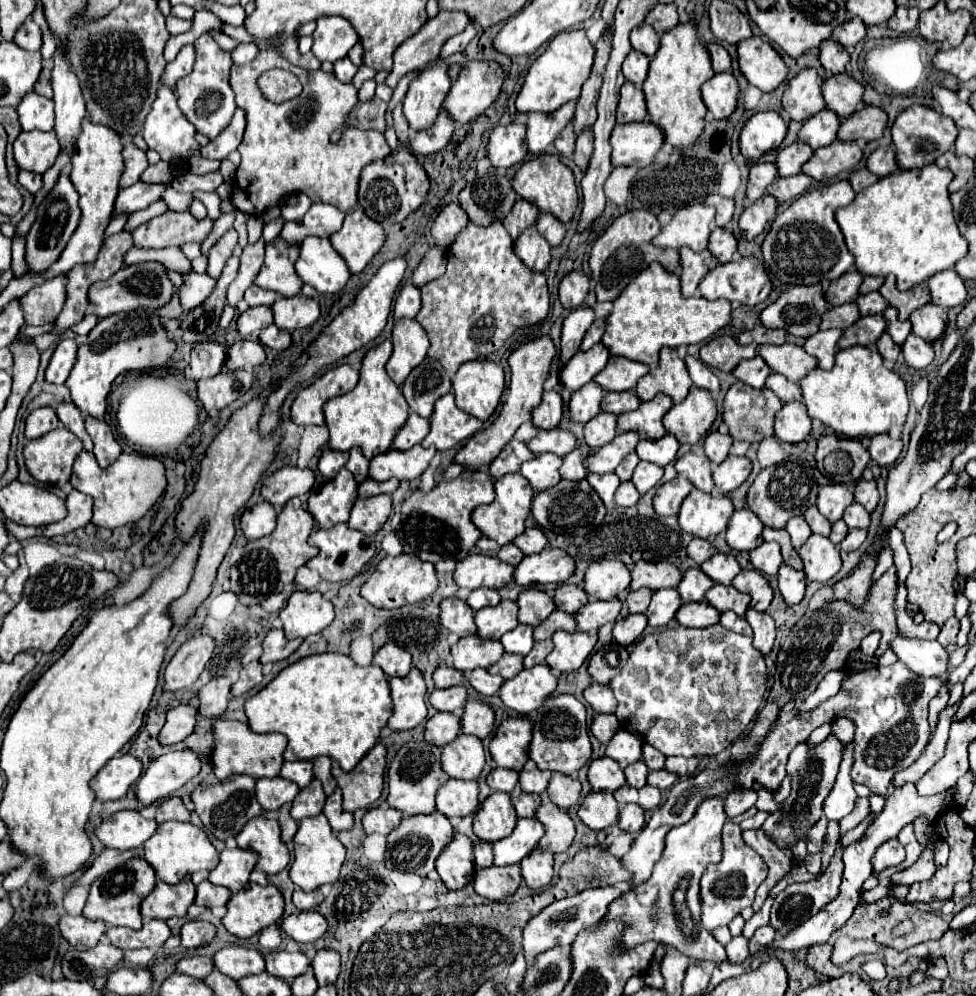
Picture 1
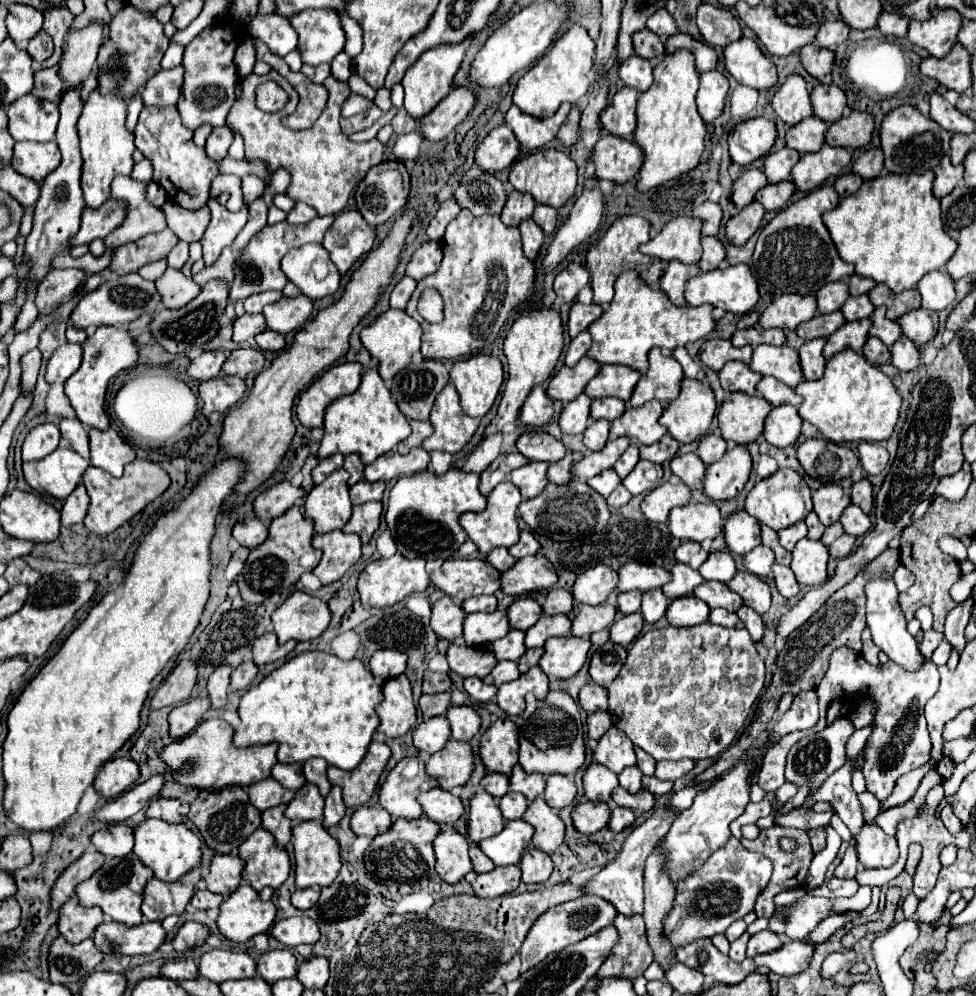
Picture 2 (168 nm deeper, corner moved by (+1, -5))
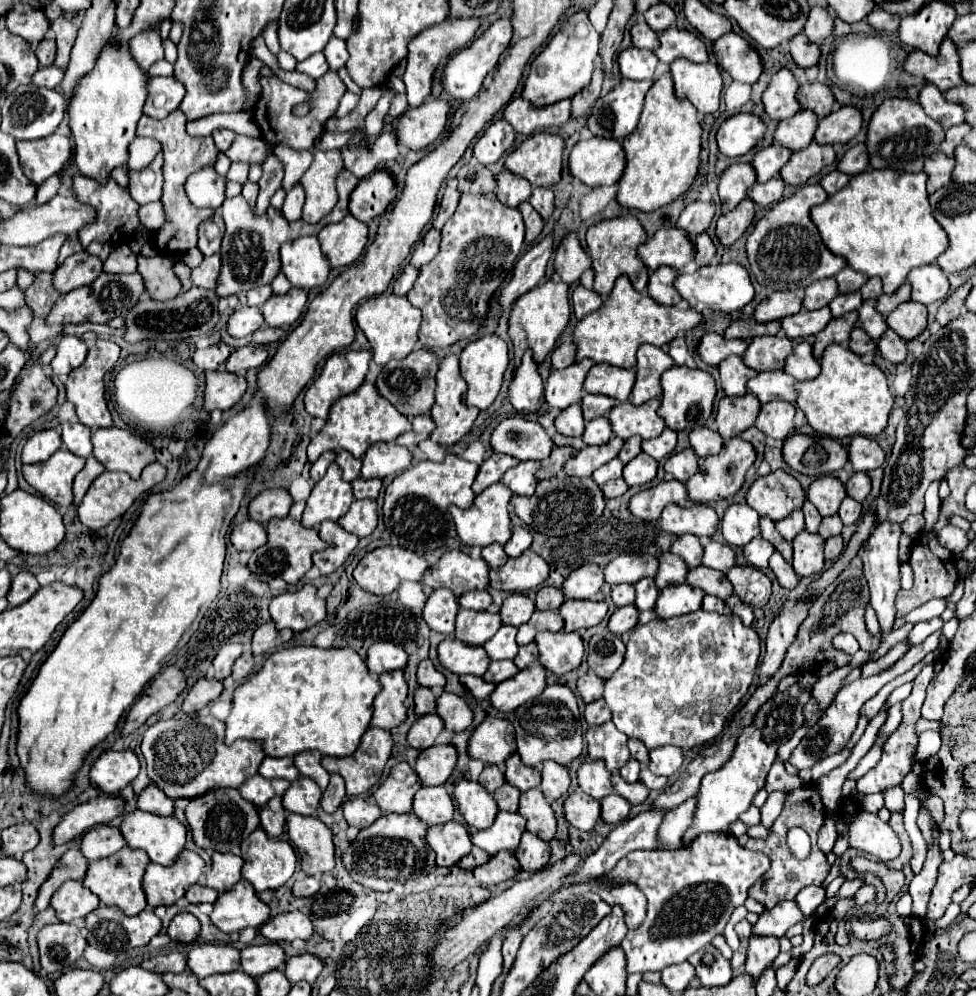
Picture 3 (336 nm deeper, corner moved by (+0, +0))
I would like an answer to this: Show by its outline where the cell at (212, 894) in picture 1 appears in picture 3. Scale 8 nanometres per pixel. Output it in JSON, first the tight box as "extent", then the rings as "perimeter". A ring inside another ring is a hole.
{"extent":[186,883,218,903],"perimeter":[[[196,883],[196,885],[192,885],[188,891],[186,891],[186,899],[190,901],[190,903],[214,903],[216,899],[218,899],[218,891],[214,891],[214,889],[210,889],[210,887],[206,887],[206,885],[200,885],[200,883]]]}

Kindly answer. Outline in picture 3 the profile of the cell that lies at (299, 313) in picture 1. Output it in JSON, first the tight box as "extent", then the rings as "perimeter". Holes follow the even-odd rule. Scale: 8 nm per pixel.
{"extent":[262,287,308,327],"perimeter":[[[292,287],[286,295],[272,295],[264,305],[262,305],[262,313],[266,319],[266,325],[270,327],[292,327],[304,307],[306,307],[308,295],[304,289]]]}

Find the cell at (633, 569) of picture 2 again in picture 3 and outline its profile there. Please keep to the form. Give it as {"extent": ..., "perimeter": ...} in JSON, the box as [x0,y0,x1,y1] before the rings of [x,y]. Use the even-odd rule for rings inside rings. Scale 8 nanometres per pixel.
{"extent":[604,555,658,585],"perimeter":[[[618,555],[606,567],[604,575],[610,585],[638,583],[638,579],[654,577],[658,573],[658,557],[654,555]]]}

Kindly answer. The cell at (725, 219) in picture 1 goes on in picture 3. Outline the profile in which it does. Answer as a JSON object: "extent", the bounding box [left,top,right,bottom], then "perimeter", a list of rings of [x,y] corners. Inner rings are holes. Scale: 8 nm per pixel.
{"extent":[678,201,716,237],"perimeter":[[[694,201],[694,203],[686,205],[686,209],[682,211],[682,215],[678,219],[678,227],[686,229],[690,233],[690,237],[696,237],[710,227],[714,213],[716,213],[716,205],[712,201],[708,201],[708,203]]]}

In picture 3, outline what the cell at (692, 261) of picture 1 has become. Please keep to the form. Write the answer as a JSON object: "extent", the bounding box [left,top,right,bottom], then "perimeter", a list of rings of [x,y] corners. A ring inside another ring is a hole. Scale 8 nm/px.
{"extent":[648,267,682,305],"perimeter":[[[660,267],[658,271],[652,273],[650,281],[648,281],[648,295],[652,299],[656,299],[658,303],[666,303],[666,305],[678,305],[682,301],[682,297],[678,295],[678,291],[674,291],[674,279],[678,277],[678,271],[674,271],[672,267]]]}

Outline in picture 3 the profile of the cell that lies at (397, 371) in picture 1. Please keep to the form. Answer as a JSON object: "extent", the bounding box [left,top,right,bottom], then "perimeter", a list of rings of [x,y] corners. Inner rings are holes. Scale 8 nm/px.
{"extent":[356,295,420,367],"perimeter":[[[380,295],[374,299],[368,299],[360,305],[356,311],[356,323],[364,331],[374,361],[384,367],[392,359],[404,359],[414,351],[414,345],[418,341],[418,329],[420,329],[420,311],[408,303],[406,297],[396,295]]]}

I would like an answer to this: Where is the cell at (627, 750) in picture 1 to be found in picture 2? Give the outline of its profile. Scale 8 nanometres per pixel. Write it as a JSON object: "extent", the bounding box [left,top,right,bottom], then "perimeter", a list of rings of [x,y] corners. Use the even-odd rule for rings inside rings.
{"extent":[593,726,635,774],"perimeter":[[[611,726],[609,732],[605,732],[599,738],[597,748],[593,750],[593,760],[597,764],[607,766],[611,772],[619,774],[627,766],[633,766],[635,764],[633,742],[617,726]]]}

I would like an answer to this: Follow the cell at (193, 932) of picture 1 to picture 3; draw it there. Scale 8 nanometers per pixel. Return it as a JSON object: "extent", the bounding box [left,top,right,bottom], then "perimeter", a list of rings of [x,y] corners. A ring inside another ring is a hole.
{"extent":[168,913,200,943],"perimeter":[[[180,913],[172,919],[168,927],[168,935],[172,941],[194,943],[200,935],[200,921],[192,913]]]}

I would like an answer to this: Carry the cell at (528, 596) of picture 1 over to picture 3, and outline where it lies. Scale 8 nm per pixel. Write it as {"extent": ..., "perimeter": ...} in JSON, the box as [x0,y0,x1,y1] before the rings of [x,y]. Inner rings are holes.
{"extent":[500,593,536,627],"perimeter":[[[512,593],[504,599],[502,609],[500,609],[500,617],[504,621],[504,625],[514,625],[520,627],[524,623],[530,621],[532,613],[536,611],[534,601],[528,595],[522,593]]]}

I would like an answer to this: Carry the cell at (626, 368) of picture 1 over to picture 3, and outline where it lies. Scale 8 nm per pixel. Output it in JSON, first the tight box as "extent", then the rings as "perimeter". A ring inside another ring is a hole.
{"extent":[584,363,636,401],"perimeter":[[[600,363],[600,365],[592,365],[584,381],[584,389],[586,393],[600,393],[614,397],[618,401],[628,401],[634,381],[636,381],[634,369],[620,369],[614,365]]]}

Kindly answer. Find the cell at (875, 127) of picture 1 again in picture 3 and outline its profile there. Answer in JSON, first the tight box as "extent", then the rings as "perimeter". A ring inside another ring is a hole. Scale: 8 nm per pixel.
{"extent":[814,107,862,145],"perimeter":[[[840,107],[818,123],[814,139],[822,145],[848,143],[862,129],[862,113],[856,107]]]}

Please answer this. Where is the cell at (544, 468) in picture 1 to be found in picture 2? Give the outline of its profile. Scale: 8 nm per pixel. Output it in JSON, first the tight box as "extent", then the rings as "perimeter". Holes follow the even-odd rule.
{"extent":[511,462,549,500],"perimeter":[[[529,462],[511,472],[511,482],[519,488],[523,500],[535,498],[543,492],[543,488],[549,484],[547,468],[549,462]]]}

